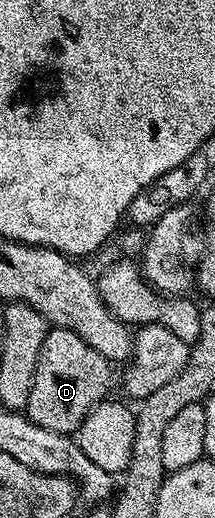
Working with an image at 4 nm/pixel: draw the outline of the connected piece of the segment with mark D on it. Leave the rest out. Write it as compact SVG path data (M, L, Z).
M52 328L46 342L42 342L42 350L38 354L38 366L34 370L34 386L30 386L30 402L26 409L28 419L38 426L55 432L75 433L80 423L88 417L88 411L109 395L108 383L112 380L110 361L98 350L86 346L78 334L70 334L65 328Z

